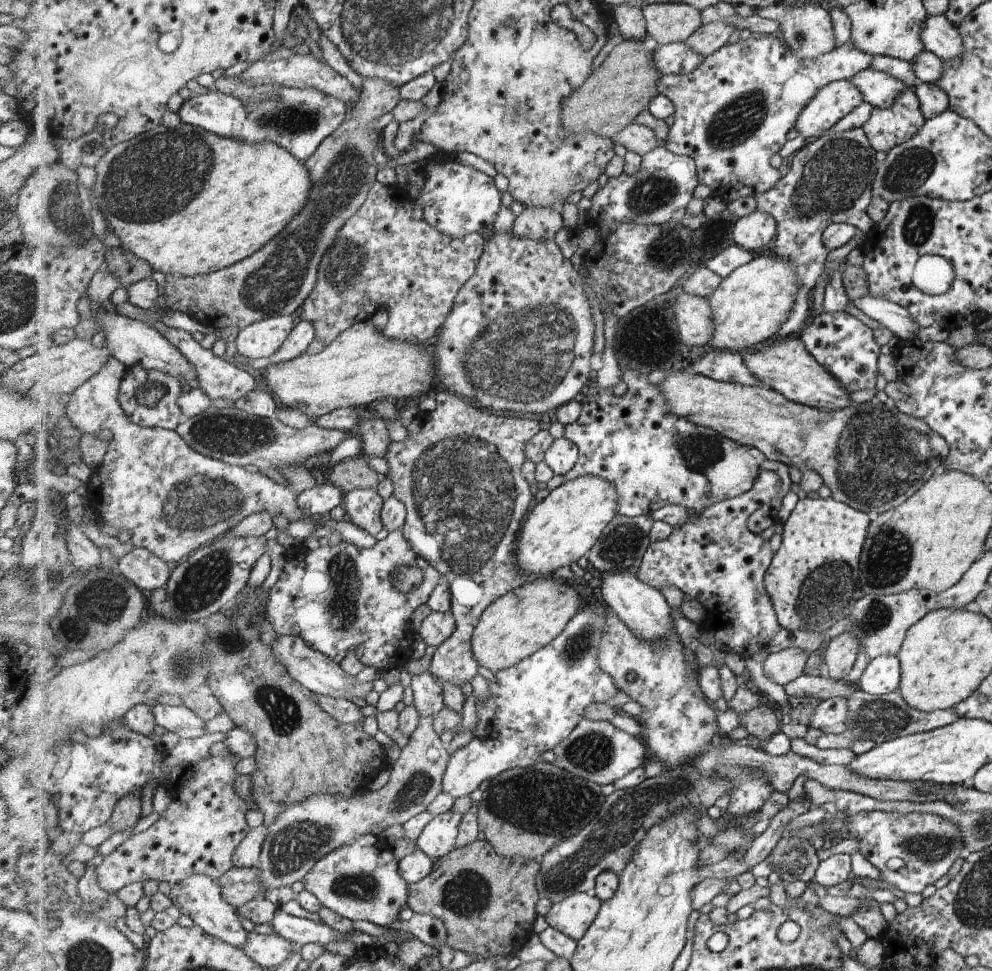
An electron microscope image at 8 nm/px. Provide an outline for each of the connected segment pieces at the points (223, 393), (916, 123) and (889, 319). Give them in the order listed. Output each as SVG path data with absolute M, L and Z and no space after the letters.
M168 328L165 338L194 364L194 368L199 374L200 388L207 392L213 400L219 397L227 398L233 403L237 402L239 398L245 398L247 394L253 393L253 390L257 390L257 382L249 372L241 370L239 366L235 366L233 362L225 360L222 356L215 356L210 349L203 348L199 342L193 340L193 336L187 330Z
M914 91L903 92L891 108L874 107L870 119L862 126L873 148L887 153L909 140L924 125L924 115L920 111L919 97Z
M871 293L854 304L858 310L877 320L881 327L888 328L892 336L902 341L908 342L914 339L917 330L920 328L905 308L884 298L871 296Z

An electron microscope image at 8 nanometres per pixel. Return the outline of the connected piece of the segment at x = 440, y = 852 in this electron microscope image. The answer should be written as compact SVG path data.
M450 811L433 818L416 840L418 849L438 860L449 855L454 850L457 831L463 818L464 814Z

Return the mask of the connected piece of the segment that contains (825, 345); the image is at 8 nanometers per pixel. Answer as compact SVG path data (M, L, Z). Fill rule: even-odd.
M823 312L811 317L811 322L799 335L804 341L805 348L834 374L847 392L857 390L876 390L877 360L881 356L881 345L873 338L873 329L863 324L859 318L847 312Z

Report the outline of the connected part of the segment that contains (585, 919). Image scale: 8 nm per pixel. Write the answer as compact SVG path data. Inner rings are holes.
M594 892L574 894L552 905L546 922L579 942L596 922L603 903Z

